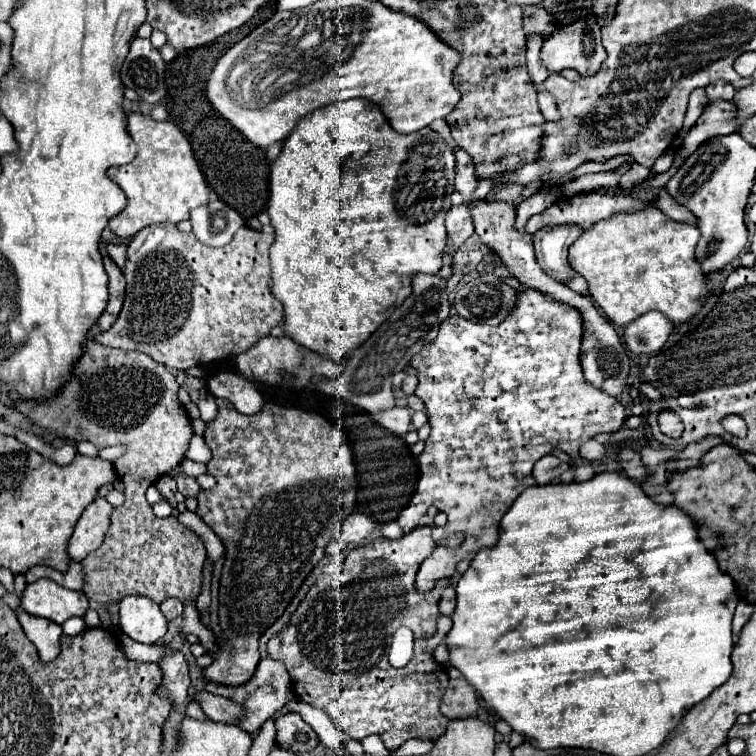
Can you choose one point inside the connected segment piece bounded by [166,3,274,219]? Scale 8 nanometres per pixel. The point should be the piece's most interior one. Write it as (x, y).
(238, 172)

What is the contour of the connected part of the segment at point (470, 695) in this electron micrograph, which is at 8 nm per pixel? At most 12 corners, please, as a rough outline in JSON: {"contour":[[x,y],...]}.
{"contour":[[454,679],[440,703],[448,719],[472,717],[478,709],[474,687]]}

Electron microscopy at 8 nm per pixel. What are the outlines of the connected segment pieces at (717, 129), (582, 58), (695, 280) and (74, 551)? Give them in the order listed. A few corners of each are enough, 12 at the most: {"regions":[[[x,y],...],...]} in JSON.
{"regions":[[[712,101],[684,137],[682,161],[718,135],[736,131],[734,105]],[[586,17],[546,37],[548,73],[596,75],[606,51],[600,23]],[[648,205],[570,245],[592,299],[624,327],[686,323],[708,279],[700,231]],[[96,497],[84,509],[68,557],[82,561],[100,547],[112,505]]]}

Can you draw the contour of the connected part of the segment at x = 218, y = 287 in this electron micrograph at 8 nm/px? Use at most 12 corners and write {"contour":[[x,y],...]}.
{"contour":[[172,223],[128,241],[96,341],[178,371],[278,325],[274,235],[214,249]]}

